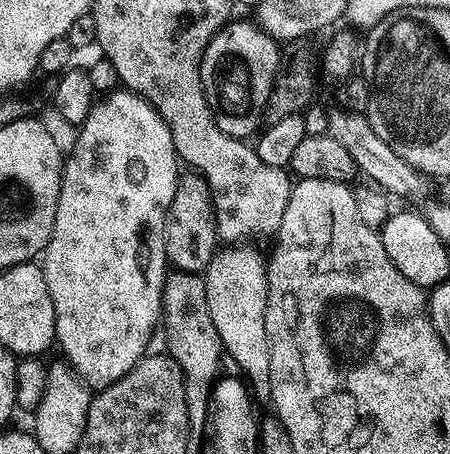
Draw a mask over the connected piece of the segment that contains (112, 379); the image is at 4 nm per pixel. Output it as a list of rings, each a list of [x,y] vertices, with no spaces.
[[[126,89],[116,90],[106,97],[100,98],[92,107],[84,121],[78,128],[79,136],[71,147],[71,155],[66,156],[63,165],[63,180],[61,193],[57,201],[57,217],[53,225],[51,239],[41,256],[41,266],[45,273],[45,285],[49,285],[49,297],[53,297],[55,310],[55,343],[63,350],[66,362],[74,367],[87,386],[92,389],[102,389],[111,383],[116,383],[125,373],[129,373],[138,365],[140,359],[148,354],[147,342],[155,331],[155,323],[160,322],[163,309],[163,281],[169,274],[165,237],[167,236],[167,210],[173,201],[173,193],[179,184],[181,174],[181,160],[175,152],[171,130],[167,122],[155,112],[147,100]]]

